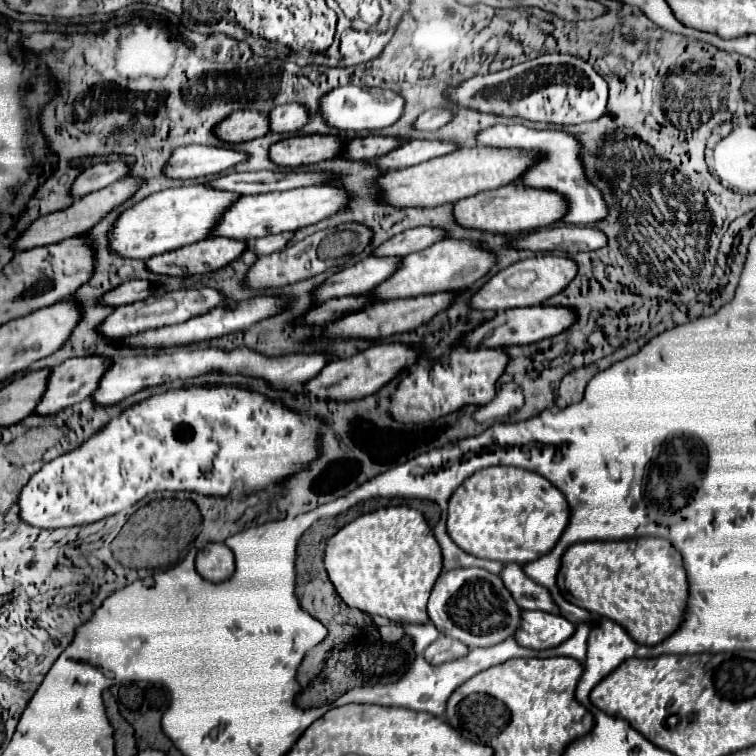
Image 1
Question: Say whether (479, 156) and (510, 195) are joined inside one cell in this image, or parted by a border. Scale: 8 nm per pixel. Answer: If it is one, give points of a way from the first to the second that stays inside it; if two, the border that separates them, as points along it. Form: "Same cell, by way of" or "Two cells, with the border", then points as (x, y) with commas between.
Two cells, with the border (454, 203), (473, 197), (481, 192), (498, 190), (515, 183)

